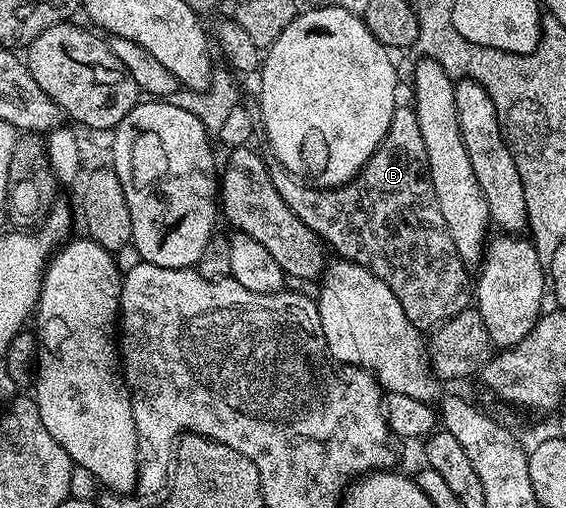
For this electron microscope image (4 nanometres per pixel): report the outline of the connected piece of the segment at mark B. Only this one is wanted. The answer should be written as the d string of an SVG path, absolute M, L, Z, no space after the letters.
M399 104L392 115L392 123L368 163L348 183L334 189L307 183L287 171L279 161L268 165L272 187L280 191L280 199L288 203L292 215L304 223L321 241L334 249L343 261L351 261L360 267L368 267L372 275L384 279L392 287L392 295L400 299L404 315L420 330L430 331L442 324L447 317L454 317L472 305L472 273L460 259L452 235L448 235L448 223L440 215L440 203L436 203L436 191L432 187L428 151L420 136L420 122L416 111L409 104Z

